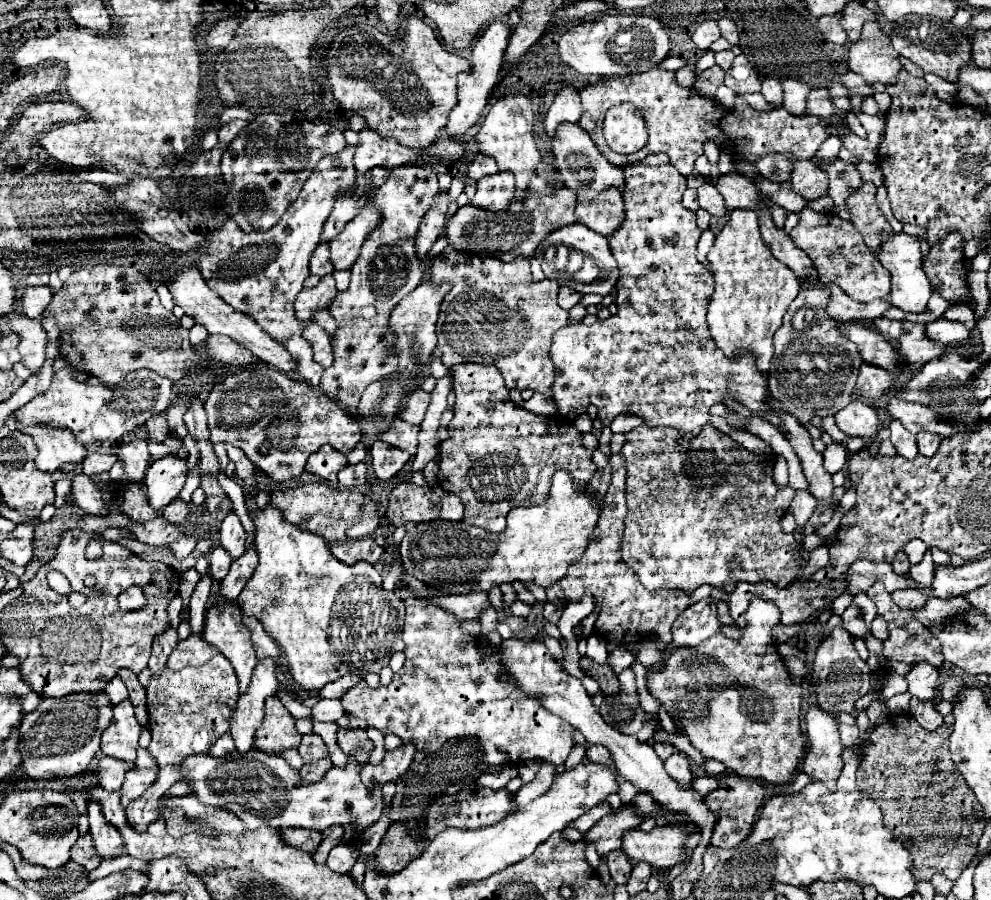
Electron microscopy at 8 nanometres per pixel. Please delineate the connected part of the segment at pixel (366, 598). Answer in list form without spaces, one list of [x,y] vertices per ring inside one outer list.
[[[254,493],[246,495],[246,505],[256,525],[256,549],[260,561],[248,585],[244,587],[240,597],[236,597],[236,607],[244,615],[254,615],[262,621],[264,631],[278,643],[292,679],[308,691],[318,691],[326,683],[336,681],[346,673],[380,673],[380,669],[388,665],[390,657],[380,657],[380,653],[372,653],[372,649],[404,649],[400,635],[400,629],[404,625],[402,599],[394,591],[380,587],[380,577],[374,577],[370,563],[344,565],[342,561],[332,557],[324,539],[314,533],[306,533],[292,523],[286,523],[280,511],[272,505],[256,509],[252,497]]]

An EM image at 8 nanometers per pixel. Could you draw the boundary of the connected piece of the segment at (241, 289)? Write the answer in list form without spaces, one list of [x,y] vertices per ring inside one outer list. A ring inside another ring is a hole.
[[[328,157],[322,159],[318,169],[314,169],[310,173],[308,181],[304,181],[298,199],[292,201],[292,205],[288,205],[284,217],[270,231],[266,231],[266,233],[244,233],[232,219],[228,219],[222,227],[218,227],[206,235],[208,243],[202,249],[200,259],[198,259],[200,275],[208,283],[208,287],[220,299],[224,299],[228,305],[232,305],[236,311],[248,313],[264,331],[272,333],[272,337],[276,337],[276,341],[280,341],[280,345],[284,345],[288,349],[288,353],[292,353],[292,357],[296,357],[296,373],[290,373],[290,377],[306,381],[312,387],[320,385],[324,369],[320,363],[316,363],[312,359],[312,349],[310,349],[308,341],[302,337],[304,325],[298,323],[298,319],[294,317],[294,299],[296,299],[298,291],[302,291],[304,279],[310,275],[308,259],[310,259],[310,253],[314,251],[314,247],[320,243],[322,225],[332,211],[336,191],[342,189],[340,177],[342,177],[342,169],[332,167],[332,161],[328,161]]]

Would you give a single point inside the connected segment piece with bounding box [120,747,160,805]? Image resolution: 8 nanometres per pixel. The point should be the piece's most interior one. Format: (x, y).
(137, 782)

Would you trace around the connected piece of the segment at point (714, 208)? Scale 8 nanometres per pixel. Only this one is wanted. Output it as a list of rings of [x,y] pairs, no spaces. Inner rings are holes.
[[[704,183],[698,189],[698,203],[702,209],[706,209],[714,217],[722,217],[726,213],[726,205],[718,189],[712,189],[712,183]]]

